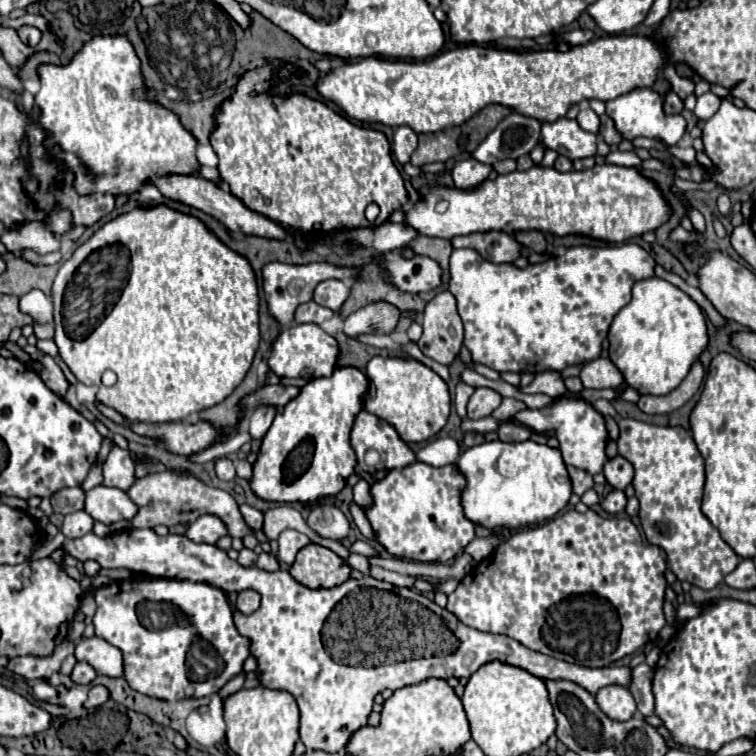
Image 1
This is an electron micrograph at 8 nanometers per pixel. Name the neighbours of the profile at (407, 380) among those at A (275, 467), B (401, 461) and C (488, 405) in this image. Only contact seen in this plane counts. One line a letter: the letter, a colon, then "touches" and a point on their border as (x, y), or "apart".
A: touches (367, 390)
B: touches (387, 423)
C: apart

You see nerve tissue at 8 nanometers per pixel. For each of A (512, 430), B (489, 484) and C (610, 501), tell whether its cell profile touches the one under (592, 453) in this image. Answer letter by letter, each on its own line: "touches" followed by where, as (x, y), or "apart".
A: touches (521, 424)
B: touches (562, 457)
C: apart

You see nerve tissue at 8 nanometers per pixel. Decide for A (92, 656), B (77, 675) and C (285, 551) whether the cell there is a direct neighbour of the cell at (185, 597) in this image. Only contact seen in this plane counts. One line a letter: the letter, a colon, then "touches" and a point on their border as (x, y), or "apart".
A: touches (115, 647)
B: apart
C: apart

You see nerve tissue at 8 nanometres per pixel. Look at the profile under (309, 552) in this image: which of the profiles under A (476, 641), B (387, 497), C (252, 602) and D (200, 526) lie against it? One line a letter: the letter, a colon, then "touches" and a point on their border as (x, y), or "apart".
A: touches (318, 587)
B: apart
C: apart
D: apart

